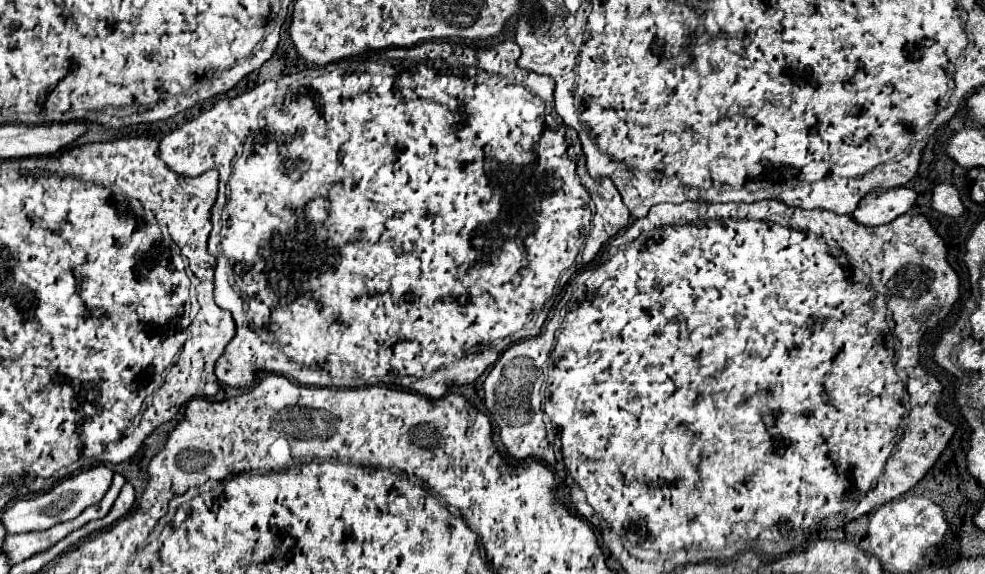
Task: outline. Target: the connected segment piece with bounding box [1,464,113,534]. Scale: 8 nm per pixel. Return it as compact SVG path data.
M95 466L95 468L87 468L81 470L77 476L69 476L63 482L59 482L57 486L53 486L49 492L37 494L33 498L25 498L25 500L17 500L11 508L7 508L1 516L1 522L5 522L5 528L11 534L19 534L19 532L29 532L29 530L45 530L57 522L67 522L73 520L75 516L79 516L87 506L101 502L101 498L105 496L105 492L109 490L113 482L113 470L107 466Z

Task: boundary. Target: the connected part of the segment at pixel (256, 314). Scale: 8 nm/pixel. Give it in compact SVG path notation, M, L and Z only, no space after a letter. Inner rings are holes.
M505 40L505 42L499 42L499 44L493 44L493 46L485 46L485 48L473 48L473 46L465 46L465 44L449 44L449 42L439 42L435 50L429 50L429 54L401 54L401 62L397 62L397 58L383 58L381 54L371 54L375 58L347 58L347 60L339 60L339 62L331 62L323 68L307 68L303 72L295 72L295 74L287 74L279 80L271 80L271 82L265 82L265 84L259 84L255 86L253 90L237 96L237 98L231 98L231 100L219 100L211 110L201 114L197 118L197 122L189 122L189 124L183 124L178 127L177 130L173 130L169 136L165 136L161 142L159 142L159 158L169 166L169 170L173 170L175 174L185 174L185 176L199 176L207 170L217 170L219 172L219 198L217 198L217 204L213 206L211 210L211 220L213 220L213 230L211 230L211 236L209 236L209 254L217 258L217 266L215 266L215 302L219 308L225 308L233 314L233 320L237 324L237 336L231 340L231 344L227 346L225 354L219 358L217 366L215 366L215 374L221 382L233 386L233 388L245 388L245 386L253 386L257 376L259 374L267 374L267 372L275 372L285 376L292 382L298 384L309 384L309 386L345 386L345 388L359 388L359 386L367 386L369 382L375 382L375 384L385 384L389 388L397 388L397 390L411 390L411 392L421 392L429 398L439 398L443 396L449 388L453 386L435 386L437 382L437 376L443 378L443 382L451 380L455 382L455 386L461 386L463 380L467 380L467 384L471 384L475 378L479 378L483 374L483 370L487 366L491 366L499 354L513 342L517 340L523 340L523 338L529 338L527 334L517 334L517 330L533 330L533 326L537 326L537 316L539 312L543 310L545 303L555 294L558 293L557 289L563 290L564 287L557 287L557 283L560 280L561 274L571 267L575 267L575 263L578 265L577 270L588 264L595 259L595 254L599 252L601 244L615 236L619 230L623 230L627 224L629 224L629 210L625 208L623 200L621 200L621 194L617 192L617 188L613 186L611 180L605 180L605 182L597 182L593 180L589 174L577 174L577 163L584 162L585 168L586 161L584 158L582 145L579 137L573 136L573 138L567 137L567 126L561 122L561 118L555 114L553 106L545 106L545 102L541 102L541 98L553 98L553 80L547 78L547 76L539 76L539 74L533 74L529 72L529 84L525 86L525 82L517 82L513 80L513 74L515 73L518 65L521 50L515 42L511 40ZM493 160L495 164L499 162L499 180L497 182L483 182L479 178L485 178L485 164L493 166ZM405 376L417 376L419 380L397 380L397 378L405 378Z

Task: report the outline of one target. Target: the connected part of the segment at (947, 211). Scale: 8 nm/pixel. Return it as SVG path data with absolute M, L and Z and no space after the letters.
M941 182L935 186L929 208L951 218L957 218L965 212L965 206L961 202L961 192L951 182Z

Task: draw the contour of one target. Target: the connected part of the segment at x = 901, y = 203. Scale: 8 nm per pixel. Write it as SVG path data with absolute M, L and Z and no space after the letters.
M903 186L889 190L873 190L859 202L857 210L853 212L853 218L865 226L889 224L901 214L909 212L915 204L915 198L915 190Z

